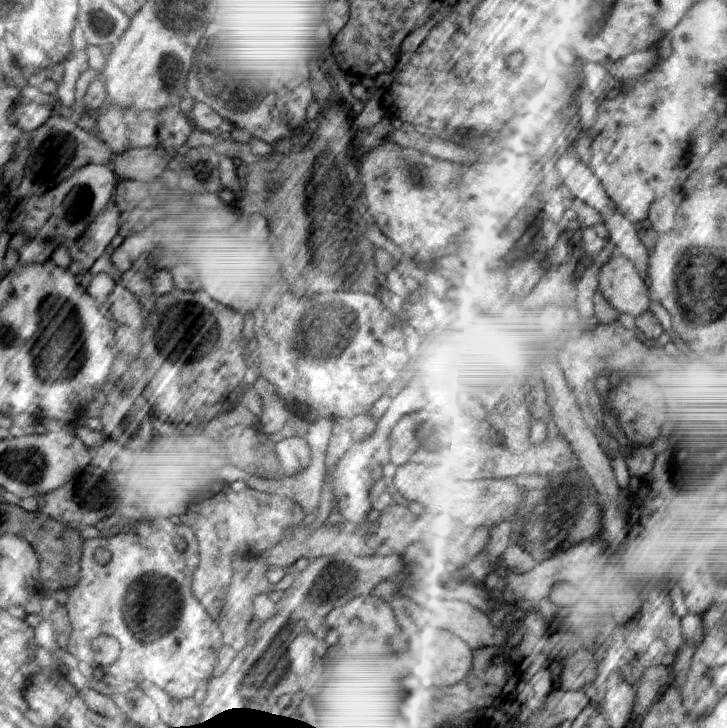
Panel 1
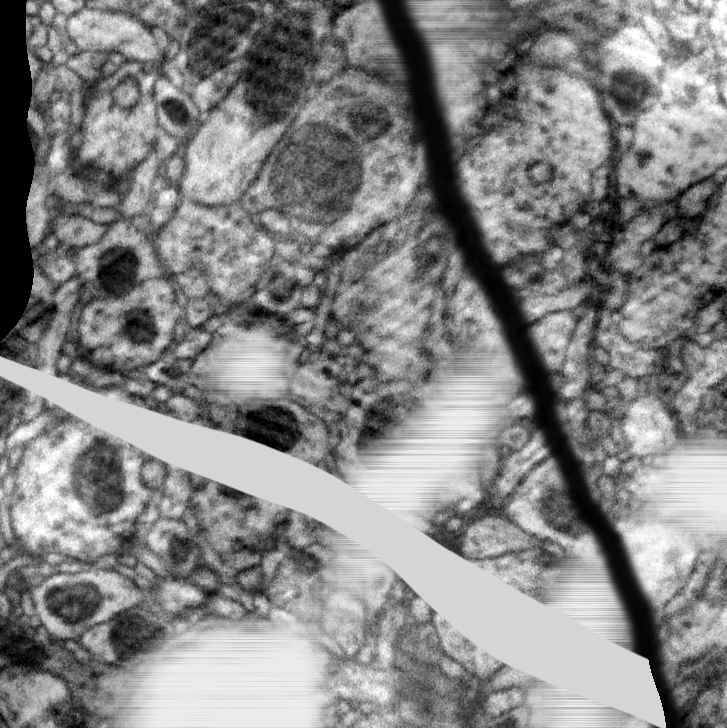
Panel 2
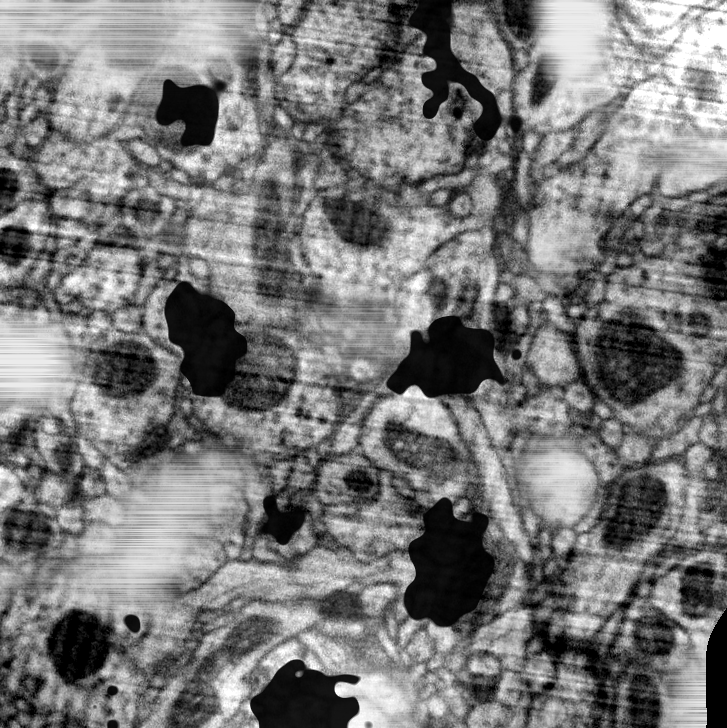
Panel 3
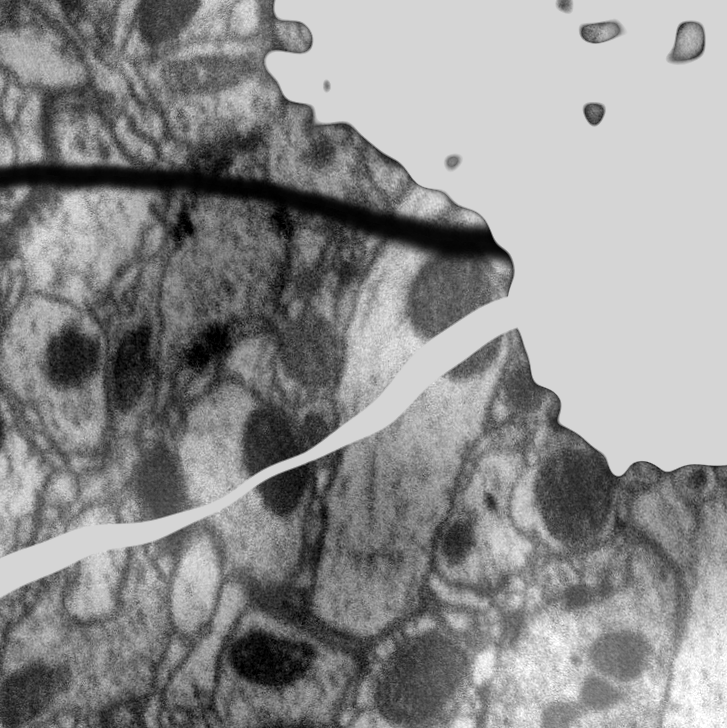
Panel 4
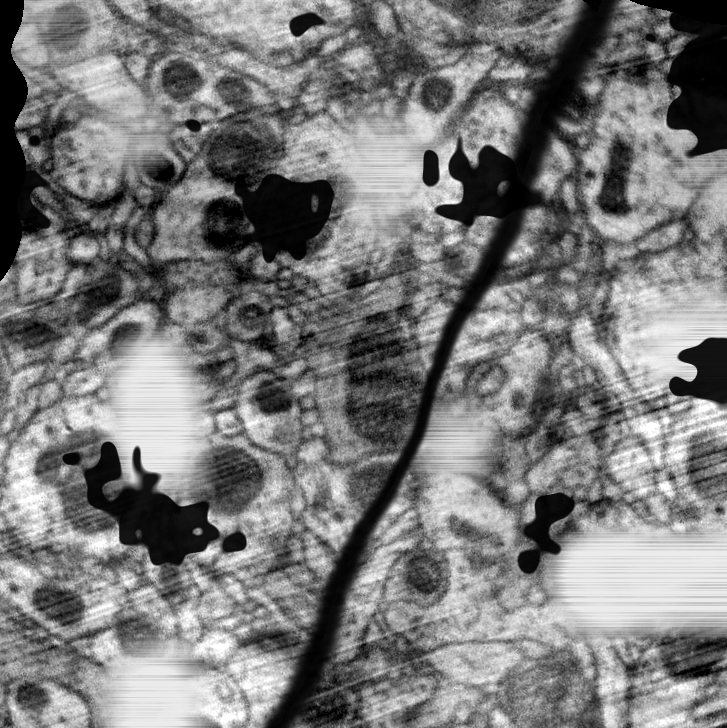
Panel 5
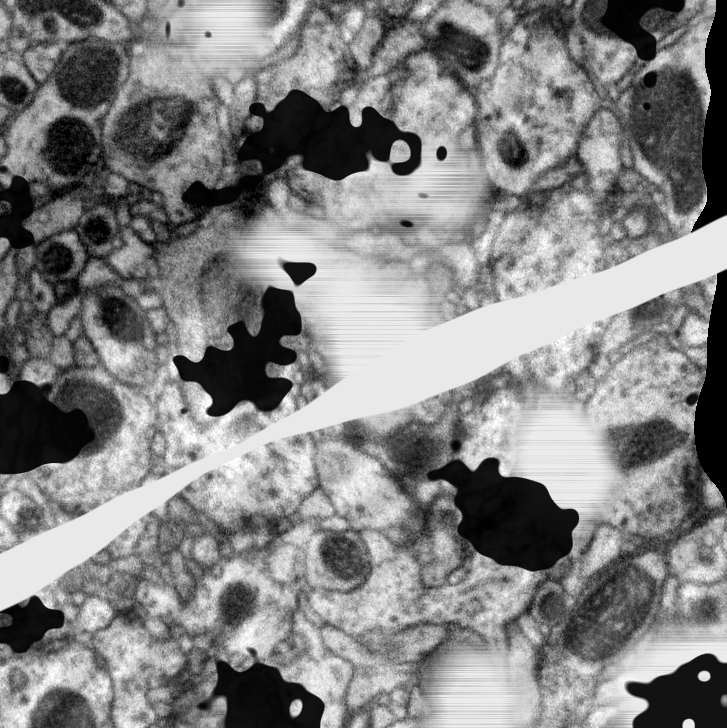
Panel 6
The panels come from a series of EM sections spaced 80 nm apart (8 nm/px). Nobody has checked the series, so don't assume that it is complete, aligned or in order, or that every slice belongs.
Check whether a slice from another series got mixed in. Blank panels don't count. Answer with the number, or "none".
4

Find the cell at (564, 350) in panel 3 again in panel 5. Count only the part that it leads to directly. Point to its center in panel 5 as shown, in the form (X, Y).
(631, 467)

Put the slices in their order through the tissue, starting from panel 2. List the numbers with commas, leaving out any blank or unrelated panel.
2, 3, 1, 5, 6

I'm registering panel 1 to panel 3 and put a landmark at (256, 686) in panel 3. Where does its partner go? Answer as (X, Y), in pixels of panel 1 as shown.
(333, 644)

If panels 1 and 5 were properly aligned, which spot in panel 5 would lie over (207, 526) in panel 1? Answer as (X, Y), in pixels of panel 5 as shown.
(257, 678)

